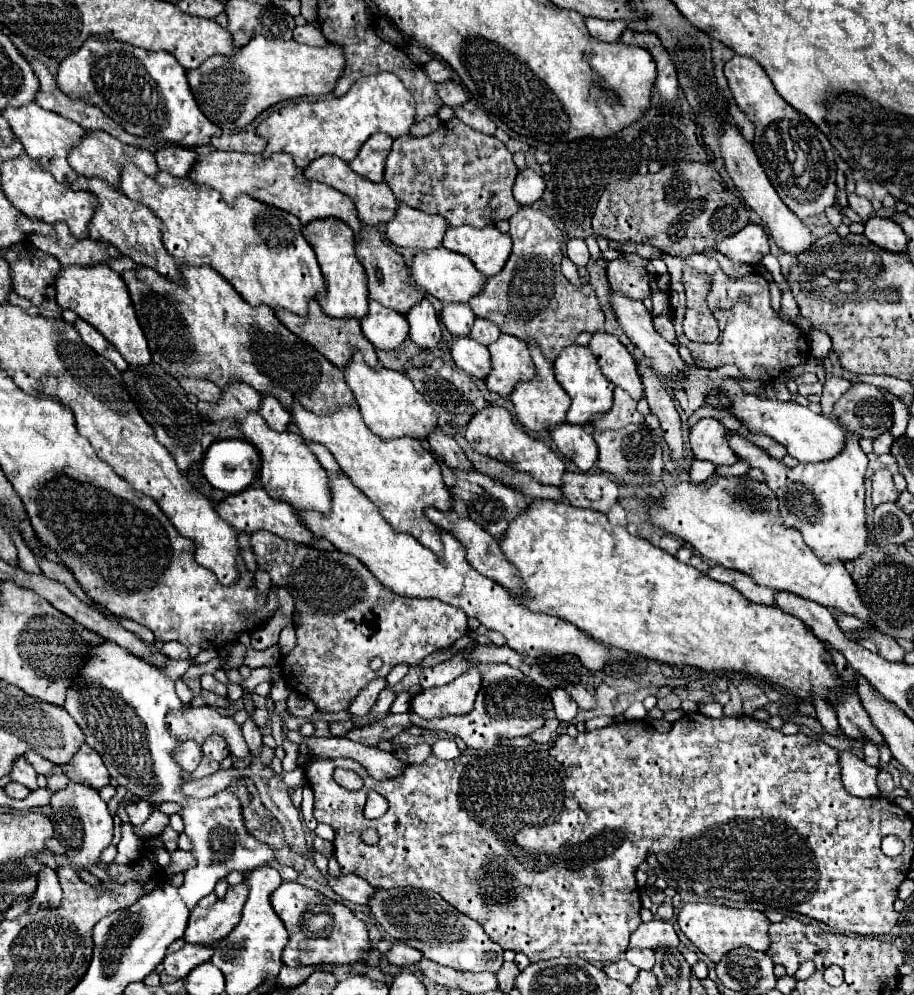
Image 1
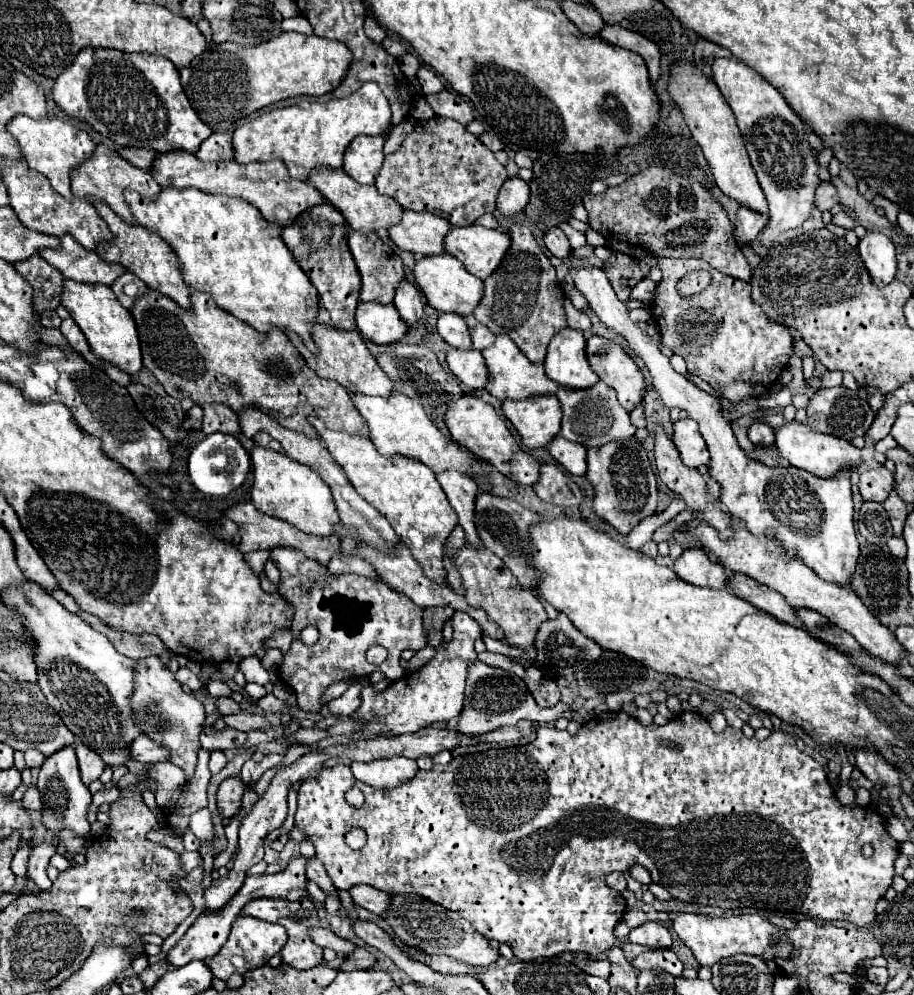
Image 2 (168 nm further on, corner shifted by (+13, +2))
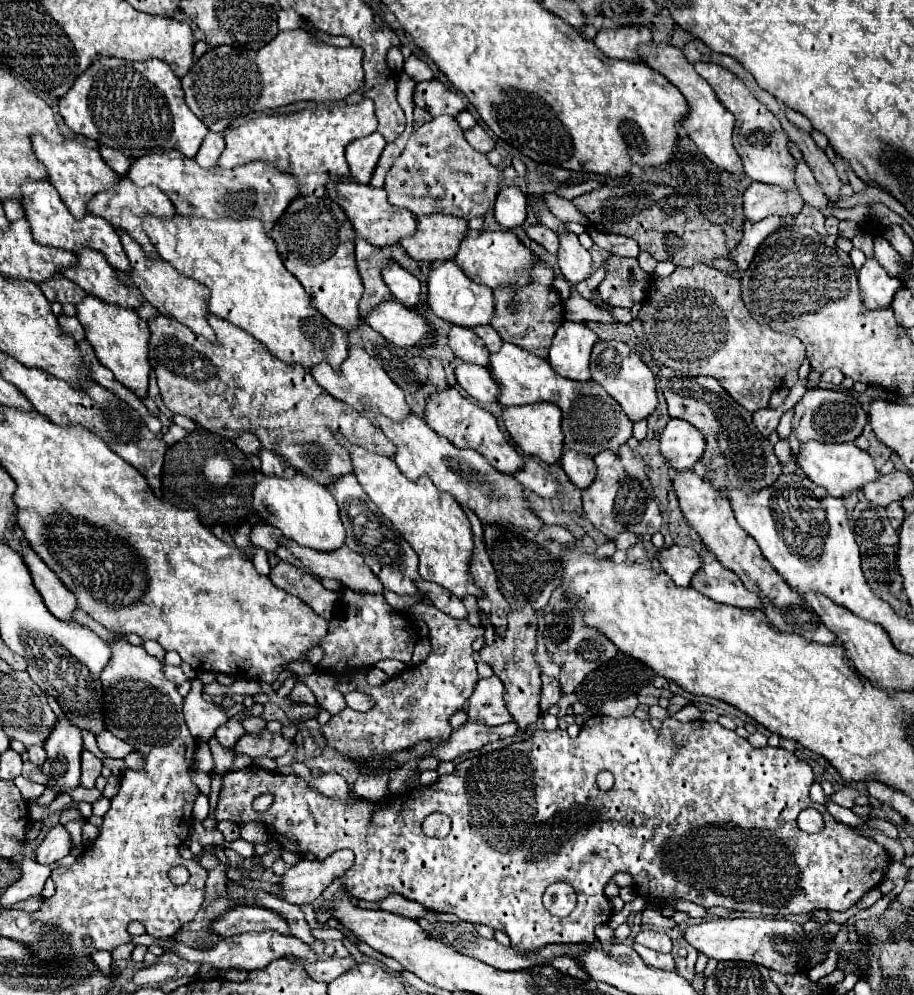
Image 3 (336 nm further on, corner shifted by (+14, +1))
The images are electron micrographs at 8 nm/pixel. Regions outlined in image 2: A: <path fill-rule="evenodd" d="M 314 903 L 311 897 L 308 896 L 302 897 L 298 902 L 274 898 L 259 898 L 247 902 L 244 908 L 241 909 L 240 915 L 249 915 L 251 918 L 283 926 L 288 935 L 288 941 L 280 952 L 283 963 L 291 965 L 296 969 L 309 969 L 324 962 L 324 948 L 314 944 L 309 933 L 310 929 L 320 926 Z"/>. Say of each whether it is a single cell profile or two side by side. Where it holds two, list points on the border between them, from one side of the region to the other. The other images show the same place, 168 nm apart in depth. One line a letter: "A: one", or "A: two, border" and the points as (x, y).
A: one

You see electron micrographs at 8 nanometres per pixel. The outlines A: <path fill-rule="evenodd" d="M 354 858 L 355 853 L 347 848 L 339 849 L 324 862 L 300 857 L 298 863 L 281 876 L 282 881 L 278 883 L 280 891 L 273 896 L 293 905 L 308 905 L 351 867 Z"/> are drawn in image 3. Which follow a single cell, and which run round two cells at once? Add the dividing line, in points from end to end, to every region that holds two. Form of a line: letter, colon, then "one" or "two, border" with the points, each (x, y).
A: one

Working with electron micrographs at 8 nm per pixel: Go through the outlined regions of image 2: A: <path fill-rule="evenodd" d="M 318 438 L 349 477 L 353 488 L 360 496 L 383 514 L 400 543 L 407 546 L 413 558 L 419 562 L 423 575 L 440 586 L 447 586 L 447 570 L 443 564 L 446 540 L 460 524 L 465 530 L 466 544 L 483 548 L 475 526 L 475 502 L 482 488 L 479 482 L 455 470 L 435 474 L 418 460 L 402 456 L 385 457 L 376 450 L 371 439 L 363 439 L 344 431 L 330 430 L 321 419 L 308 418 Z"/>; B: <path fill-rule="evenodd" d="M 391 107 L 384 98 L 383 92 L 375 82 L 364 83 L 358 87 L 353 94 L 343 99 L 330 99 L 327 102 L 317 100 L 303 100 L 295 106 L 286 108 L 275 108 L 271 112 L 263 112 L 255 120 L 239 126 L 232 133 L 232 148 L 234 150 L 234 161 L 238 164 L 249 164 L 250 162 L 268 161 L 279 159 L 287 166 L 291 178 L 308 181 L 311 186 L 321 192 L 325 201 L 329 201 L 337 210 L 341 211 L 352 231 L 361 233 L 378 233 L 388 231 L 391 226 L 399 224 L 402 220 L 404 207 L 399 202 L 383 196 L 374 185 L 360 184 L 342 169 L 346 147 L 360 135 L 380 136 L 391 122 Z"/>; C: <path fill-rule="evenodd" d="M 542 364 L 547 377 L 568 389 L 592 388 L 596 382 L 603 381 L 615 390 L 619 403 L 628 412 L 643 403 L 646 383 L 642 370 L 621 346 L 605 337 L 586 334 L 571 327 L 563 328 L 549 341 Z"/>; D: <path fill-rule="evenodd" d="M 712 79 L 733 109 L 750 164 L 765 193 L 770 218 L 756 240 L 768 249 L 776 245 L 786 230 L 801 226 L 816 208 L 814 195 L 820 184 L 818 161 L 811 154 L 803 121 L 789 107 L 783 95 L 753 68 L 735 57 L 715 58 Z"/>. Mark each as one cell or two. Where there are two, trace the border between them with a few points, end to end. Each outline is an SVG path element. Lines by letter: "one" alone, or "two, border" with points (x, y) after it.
A: two, border (436, 475), (436, 479), (456, 513), (459, 523)
B: two, border (341, 168), (319, 165), (309, 173), (308, 180)
C: two, border (587, 334), (585, 337), (586, 360), (600, 380)
D: one

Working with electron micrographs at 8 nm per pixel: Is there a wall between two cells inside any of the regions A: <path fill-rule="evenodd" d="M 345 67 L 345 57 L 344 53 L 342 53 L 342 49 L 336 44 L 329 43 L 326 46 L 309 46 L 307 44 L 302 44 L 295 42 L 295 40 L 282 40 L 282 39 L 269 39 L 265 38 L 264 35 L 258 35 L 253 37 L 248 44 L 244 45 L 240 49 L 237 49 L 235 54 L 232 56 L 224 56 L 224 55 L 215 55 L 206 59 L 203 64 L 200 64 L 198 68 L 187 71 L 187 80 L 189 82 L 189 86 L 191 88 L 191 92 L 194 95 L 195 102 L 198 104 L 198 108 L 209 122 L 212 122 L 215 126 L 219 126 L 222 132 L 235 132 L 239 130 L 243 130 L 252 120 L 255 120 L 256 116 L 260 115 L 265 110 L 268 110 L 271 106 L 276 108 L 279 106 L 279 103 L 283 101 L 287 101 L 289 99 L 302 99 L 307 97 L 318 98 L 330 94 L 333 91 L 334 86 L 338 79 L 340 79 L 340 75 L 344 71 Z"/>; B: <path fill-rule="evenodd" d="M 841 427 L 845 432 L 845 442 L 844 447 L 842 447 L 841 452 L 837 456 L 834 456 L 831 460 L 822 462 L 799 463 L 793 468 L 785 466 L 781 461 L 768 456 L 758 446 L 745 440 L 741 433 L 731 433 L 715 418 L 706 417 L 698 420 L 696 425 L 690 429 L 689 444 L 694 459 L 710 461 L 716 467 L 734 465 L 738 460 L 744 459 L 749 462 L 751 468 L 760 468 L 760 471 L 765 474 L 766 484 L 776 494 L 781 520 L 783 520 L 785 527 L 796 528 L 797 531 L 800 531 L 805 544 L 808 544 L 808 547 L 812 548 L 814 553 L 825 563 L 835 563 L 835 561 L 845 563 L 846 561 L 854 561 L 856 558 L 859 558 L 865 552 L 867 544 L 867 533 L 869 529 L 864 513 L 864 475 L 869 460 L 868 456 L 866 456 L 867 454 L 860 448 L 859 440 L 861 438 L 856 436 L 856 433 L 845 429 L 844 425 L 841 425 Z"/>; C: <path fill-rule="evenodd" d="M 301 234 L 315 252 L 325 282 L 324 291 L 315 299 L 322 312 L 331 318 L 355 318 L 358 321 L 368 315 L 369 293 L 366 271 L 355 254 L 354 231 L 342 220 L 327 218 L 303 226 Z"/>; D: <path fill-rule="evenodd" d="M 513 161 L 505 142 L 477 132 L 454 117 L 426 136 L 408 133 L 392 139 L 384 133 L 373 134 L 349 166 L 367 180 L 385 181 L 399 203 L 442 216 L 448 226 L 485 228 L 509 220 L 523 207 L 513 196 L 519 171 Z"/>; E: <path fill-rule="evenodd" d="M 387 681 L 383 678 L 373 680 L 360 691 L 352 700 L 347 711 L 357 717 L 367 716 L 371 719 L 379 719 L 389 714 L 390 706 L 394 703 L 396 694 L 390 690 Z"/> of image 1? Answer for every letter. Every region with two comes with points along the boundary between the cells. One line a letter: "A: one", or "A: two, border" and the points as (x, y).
A: one
B: two, border (730, 432), (727, 435), (727, 442), (740, 459)
C: one
D: two, border (393, 139), (385, 160), (384, 180)
E: two, border (387, 686), (378, 694), (367, 715)

